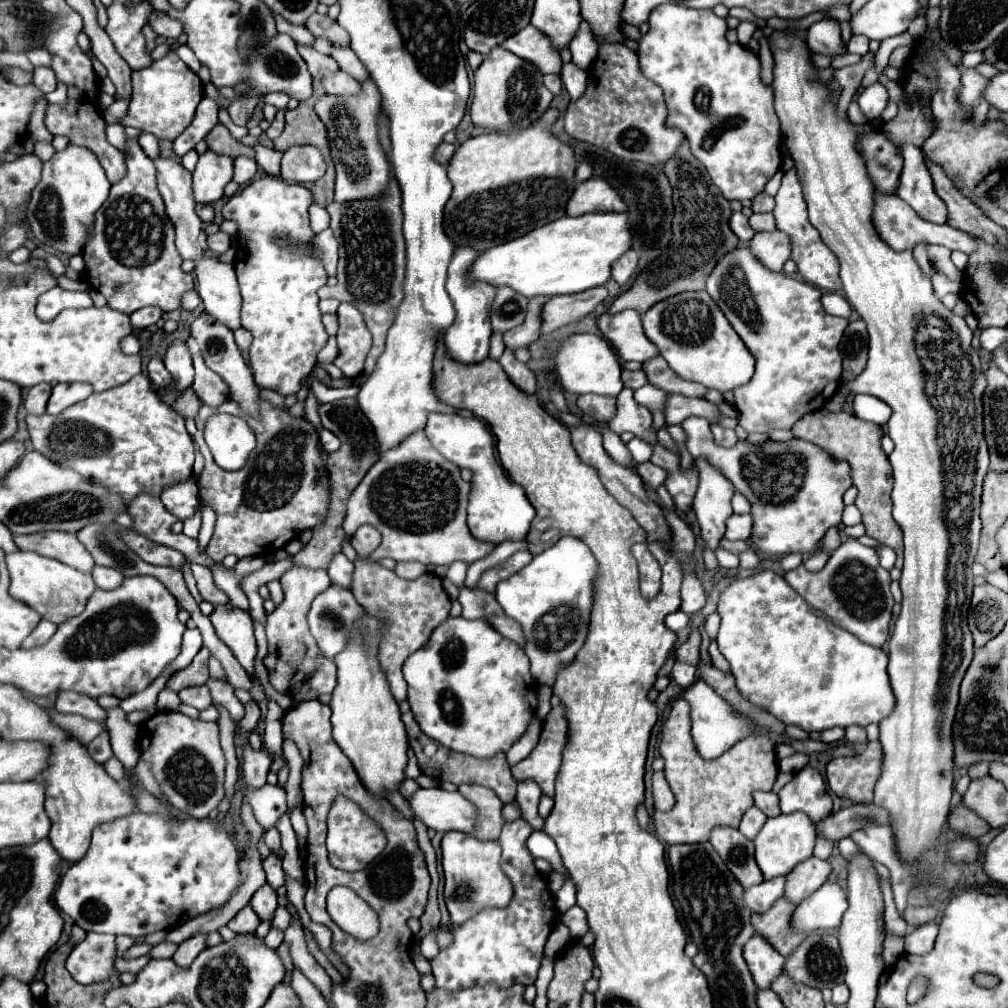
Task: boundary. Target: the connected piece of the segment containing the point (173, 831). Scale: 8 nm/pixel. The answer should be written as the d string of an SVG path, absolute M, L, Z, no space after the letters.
M132 813L96 829L84 859L74 863L62 877L54 893L54 903L84 931L144 937L154 931L174 929L216 905L224 905L232 889L240 883L238 859L240 853L234 839L220 823L192 817L166 819L152 813Z

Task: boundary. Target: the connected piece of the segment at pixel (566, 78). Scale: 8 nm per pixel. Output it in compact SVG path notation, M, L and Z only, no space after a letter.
M572 61L570 63L564 63L562 65L562 71L560 71L560 77L562 77L562 83L570 95L572 101L580 99L584 89L586 89L586 79L588 79L588 73L580 67L576 67Z

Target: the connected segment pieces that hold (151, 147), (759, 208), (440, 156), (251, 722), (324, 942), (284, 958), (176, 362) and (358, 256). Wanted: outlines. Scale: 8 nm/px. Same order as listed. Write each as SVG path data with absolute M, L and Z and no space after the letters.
M142 133L140 139L138 139L140 147L144 149L144 153L150 157L150 159L156 159L160 155L160 147L158 147L158 139L150 133Z
M760 193L760 195L756 195L756 199L752 199L752 211L754 213L766 213L772 209L774 209L774 197Z
M442 143L438 149L436 149L436 161L440 161L440 165L448 165L452 155L456 151L456 145L450 145L450 143Z
M248 701L248 703L246 703L246 715L244 715L244 719L238 723L238 725L240 725L240 733L242 733L242 735L248 735L250 731L254 731L258 719L260 719L260 707L258 707L258 703L256 703L256 701Z
M308 923L306 927L314 933L314 939L316 939L316 943L320 945L320 949L322 949L322 951L328 951L332 931L330 931L326 925L320 925L320 923Z
M282 943L282 945L276 949L276 953L278 953L278 957L280 957L280 961L284 963L284 969L286 969L286 977L284 977L282 985L290 985L290 975L292 975L294 965L292 965L292 959L290 959L290 955L288 955L288 945Z
M172 341L166 355L164 355L164 365L172 375L172 385L166 389L160 389L158 397L166 403L172 405L176 397L188 389L194 381L194 367L192 367L192 357L186 349L186 343L182 341Z
M390 175L388 191L376 201L352 201L352 203L330 203L330 229L340 243L338 261L338 283L334 287L322 287L320 299L334 297L338 301L352 303L362 315L374 335L374 345L366 359L366 373L372 373L378 357L386 347L386 333L394 323L396 309L402 301L402 283L406 273L406 245L402 235L402 193L394 175Z

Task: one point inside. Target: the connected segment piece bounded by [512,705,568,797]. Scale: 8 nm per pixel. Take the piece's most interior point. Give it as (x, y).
(542, 764)

